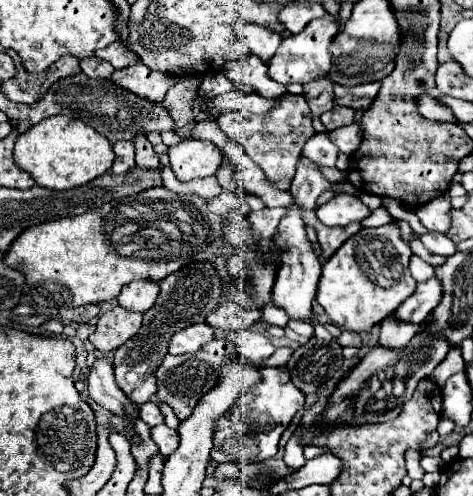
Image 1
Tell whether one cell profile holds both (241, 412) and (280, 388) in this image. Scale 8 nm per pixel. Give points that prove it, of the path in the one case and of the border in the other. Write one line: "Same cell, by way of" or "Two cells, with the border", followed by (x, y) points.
Same cell, by way of (263, 401)

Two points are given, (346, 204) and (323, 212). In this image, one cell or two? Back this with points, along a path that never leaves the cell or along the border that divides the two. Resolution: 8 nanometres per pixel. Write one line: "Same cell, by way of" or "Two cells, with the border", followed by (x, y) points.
Same cell, by way of (334, 210)

